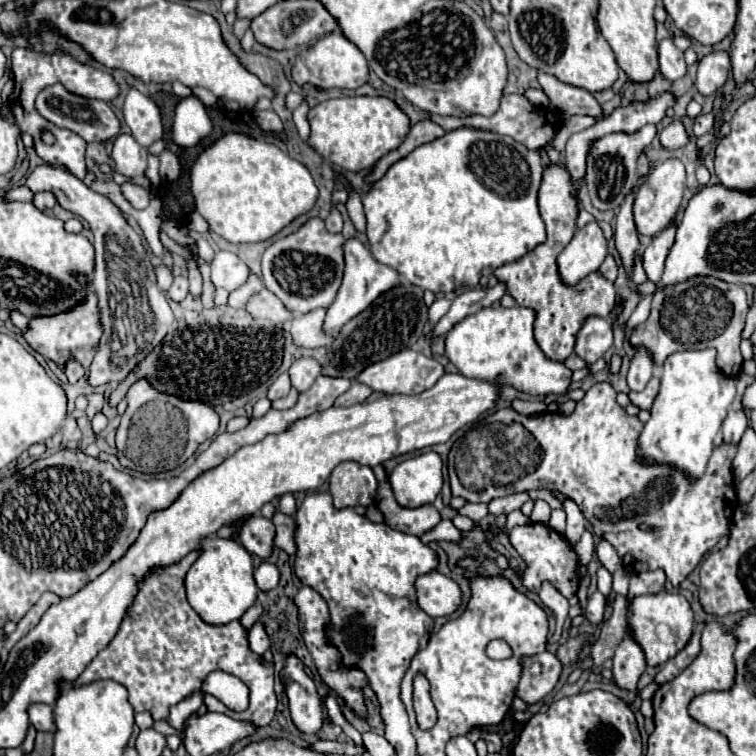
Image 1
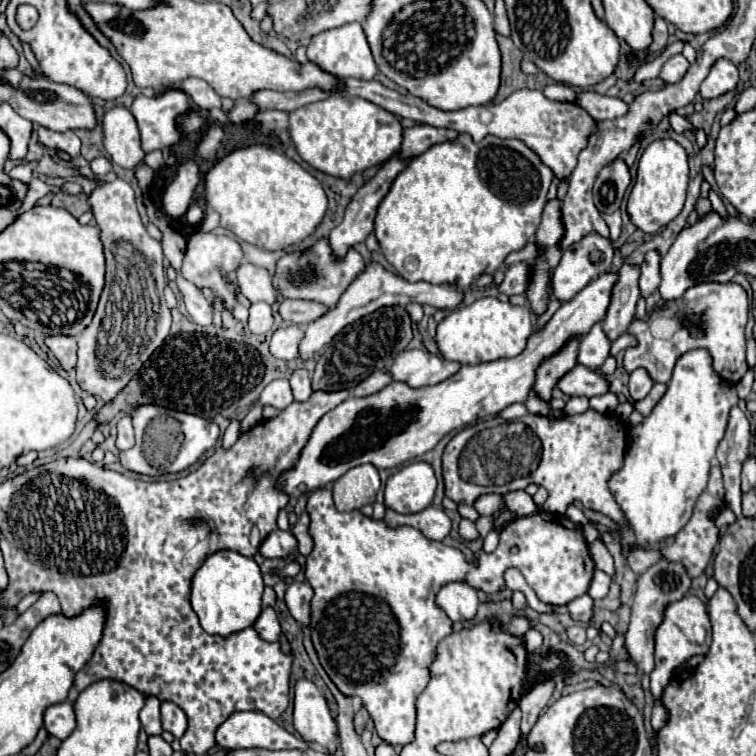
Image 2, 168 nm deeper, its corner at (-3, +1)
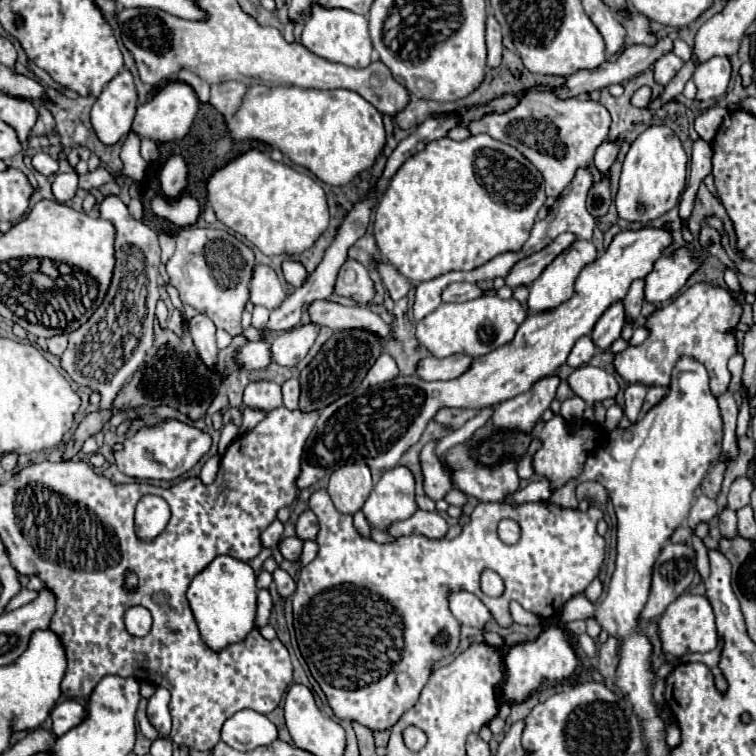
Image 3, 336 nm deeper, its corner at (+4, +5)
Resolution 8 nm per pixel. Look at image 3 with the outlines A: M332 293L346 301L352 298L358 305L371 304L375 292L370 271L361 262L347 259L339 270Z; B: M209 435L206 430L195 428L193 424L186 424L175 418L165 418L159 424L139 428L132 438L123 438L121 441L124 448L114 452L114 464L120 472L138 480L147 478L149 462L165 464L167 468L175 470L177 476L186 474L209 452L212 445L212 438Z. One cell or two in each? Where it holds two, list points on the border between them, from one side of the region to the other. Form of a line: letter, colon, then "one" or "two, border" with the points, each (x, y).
A: one
B: one

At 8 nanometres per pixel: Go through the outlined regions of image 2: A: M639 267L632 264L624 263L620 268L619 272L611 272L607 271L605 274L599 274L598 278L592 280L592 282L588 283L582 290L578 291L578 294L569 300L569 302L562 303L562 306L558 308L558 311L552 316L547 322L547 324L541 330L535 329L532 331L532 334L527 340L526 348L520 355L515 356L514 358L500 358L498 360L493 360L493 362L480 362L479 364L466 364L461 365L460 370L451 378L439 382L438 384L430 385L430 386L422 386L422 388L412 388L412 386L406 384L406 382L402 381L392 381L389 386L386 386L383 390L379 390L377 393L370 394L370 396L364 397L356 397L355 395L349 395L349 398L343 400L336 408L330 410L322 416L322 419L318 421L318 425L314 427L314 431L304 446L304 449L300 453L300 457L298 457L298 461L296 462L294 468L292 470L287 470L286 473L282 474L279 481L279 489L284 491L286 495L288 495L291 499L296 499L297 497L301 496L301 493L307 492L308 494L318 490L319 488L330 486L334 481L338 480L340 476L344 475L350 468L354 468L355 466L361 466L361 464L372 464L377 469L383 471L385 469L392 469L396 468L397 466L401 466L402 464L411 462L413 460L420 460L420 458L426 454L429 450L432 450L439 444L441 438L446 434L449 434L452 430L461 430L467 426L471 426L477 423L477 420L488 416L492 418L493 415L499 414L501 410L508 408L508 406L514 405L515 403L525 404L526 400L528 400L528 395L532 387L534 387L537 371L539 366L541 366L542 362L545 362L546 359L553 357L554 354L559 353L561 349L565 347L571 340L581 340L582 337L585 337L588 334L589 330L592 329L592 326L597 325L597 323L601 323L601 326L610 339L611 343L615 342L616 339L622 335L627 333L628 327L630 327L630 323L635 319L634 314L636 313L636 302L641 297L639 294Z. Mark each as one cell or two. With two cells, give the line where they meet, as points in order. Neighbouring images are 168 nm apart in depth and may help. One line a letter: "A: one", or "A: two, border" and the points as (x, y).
A: two, border (618, 272), (607, 310), (601, 322)

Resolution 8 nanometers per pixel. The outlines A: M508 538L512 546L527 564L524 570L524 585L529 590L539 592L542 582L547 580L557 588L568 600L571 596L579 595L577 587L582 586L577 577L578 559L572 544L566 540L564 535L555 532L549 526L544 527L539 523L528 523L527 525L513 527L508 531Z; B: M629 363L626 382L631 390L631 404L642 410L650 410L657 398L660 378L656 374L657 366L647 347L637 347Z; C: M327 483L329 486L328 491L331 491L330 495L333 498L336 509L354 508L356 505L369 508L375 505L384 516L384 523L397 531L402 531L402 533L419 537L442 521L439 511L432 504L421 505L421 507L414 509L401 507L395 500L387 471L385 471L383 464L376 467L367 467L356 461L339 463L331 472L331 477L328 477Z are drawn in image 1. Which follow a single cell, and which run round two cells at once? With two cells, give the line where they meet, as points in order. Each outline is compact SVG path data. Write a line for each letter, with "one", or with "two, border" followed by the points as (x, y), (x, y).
A: one
B: two, border (655, 373), (640, 390), (633, 390), (631, 392)
C: two, border (372, 467), (372, 473), (377, 483), (375, 504)

